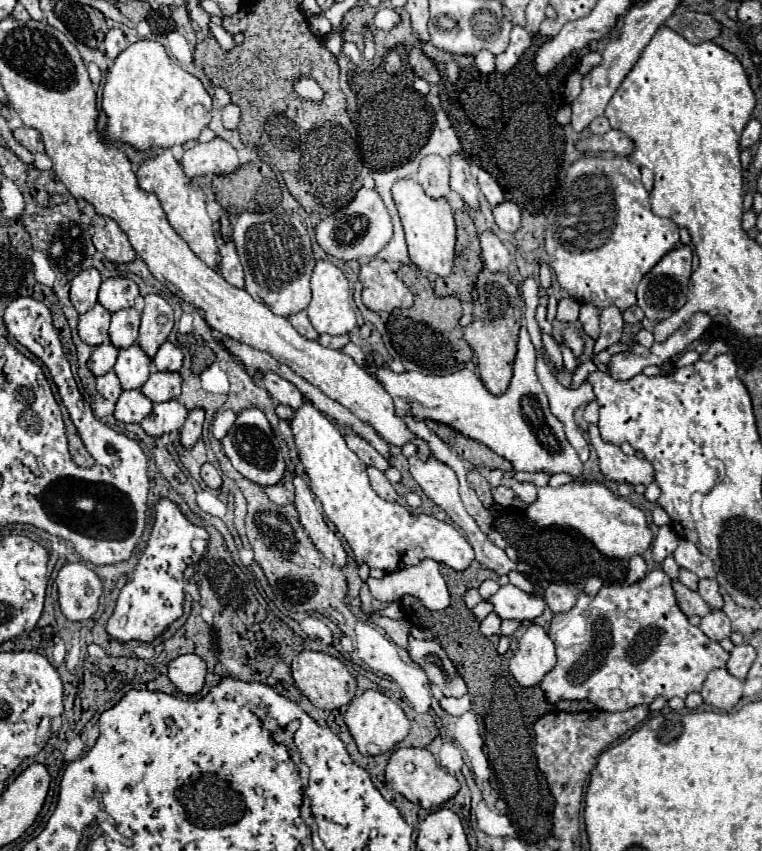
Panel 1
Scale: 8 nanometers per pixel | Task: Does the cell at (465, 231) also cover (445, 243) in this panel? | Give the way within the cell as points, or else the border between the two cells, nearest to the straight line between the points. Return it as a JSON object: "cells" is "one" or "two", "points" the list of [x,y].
{"cells":"two","points":[[434,278],[444,279],[445,277],[451,275],[453,270],[454,260],[456,259],[456,227],[454,220],[455,212]]}

